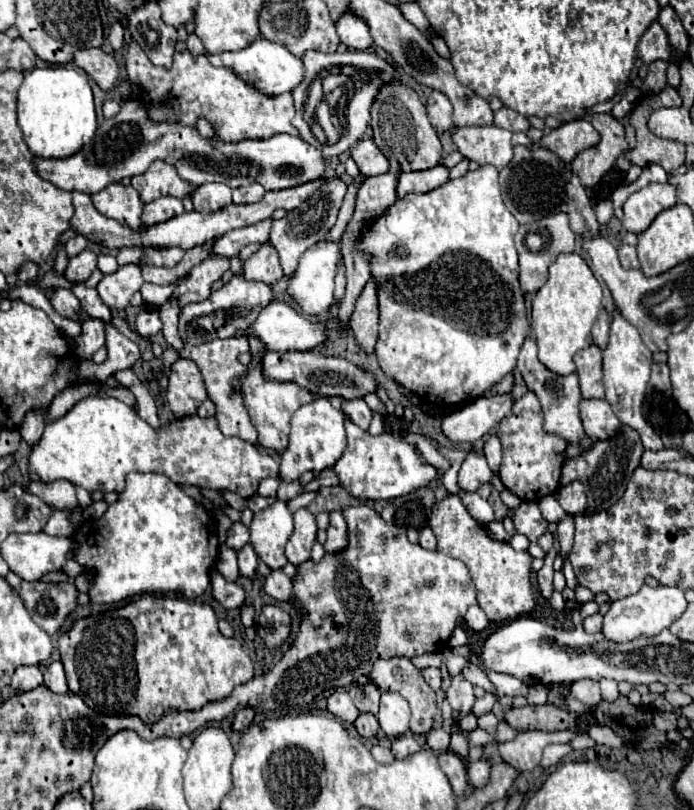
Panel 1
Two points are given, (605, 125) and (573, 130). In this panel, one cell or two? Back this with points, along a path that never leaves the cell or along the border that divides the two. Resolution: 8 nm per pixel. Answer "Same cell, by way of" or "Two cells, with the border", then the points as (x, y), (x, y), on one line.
Two cells, with the border (569, 165), (578, 153), (596, 147), (601, 139), (600, 134), (594, 129), (589, 118)

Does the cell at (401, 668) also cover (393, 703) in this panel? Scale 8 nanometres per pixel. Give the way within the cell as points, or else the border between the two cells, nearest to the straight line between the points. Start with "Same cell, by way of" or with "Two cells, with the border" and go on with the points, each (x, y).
Two cells, with the border (381, 692), (391, 691), (394, 693), (398, 693), (398, 695), (401, 695), (409, 703), (411, 709), (409, 732)

